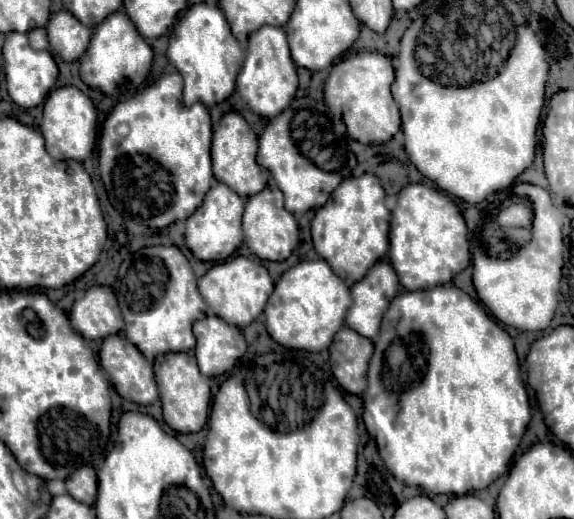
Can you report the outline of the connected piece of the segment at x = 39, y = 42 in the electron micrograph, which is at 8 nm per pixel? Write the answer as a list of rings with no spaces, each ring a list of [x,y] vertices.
[[[32,29],[28,33],[28,39],[30,39],[30,45],[34,49],[48,49],[48,37],[46,37],[46,29]]]

